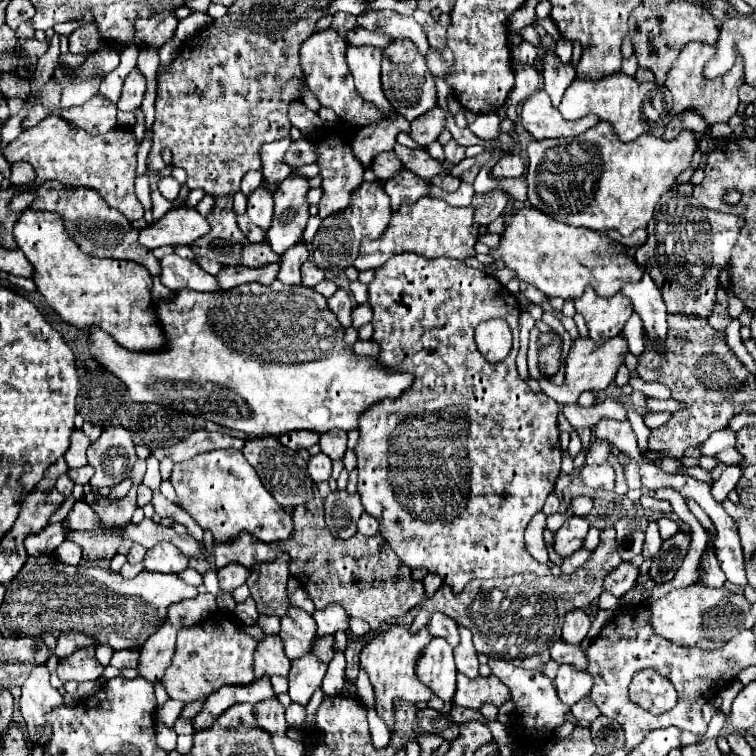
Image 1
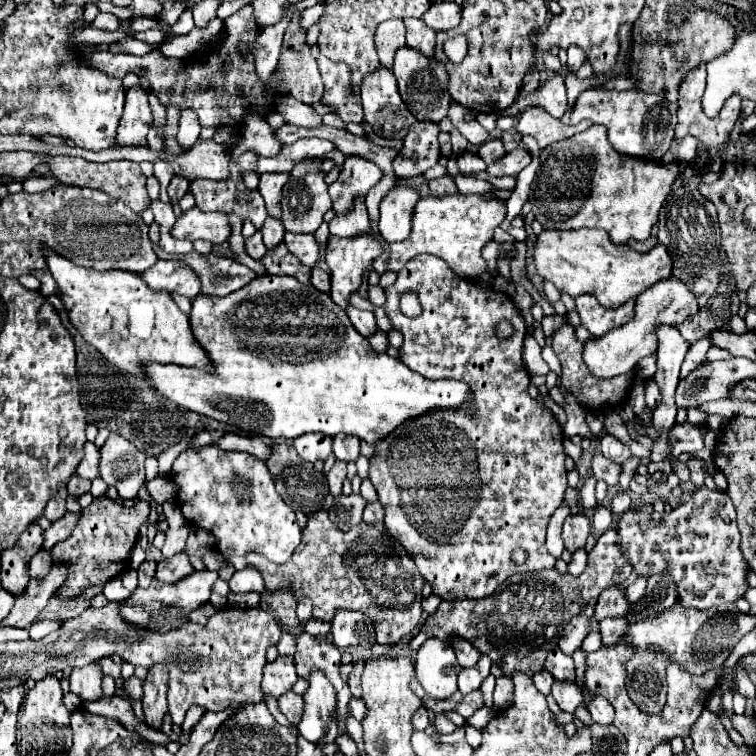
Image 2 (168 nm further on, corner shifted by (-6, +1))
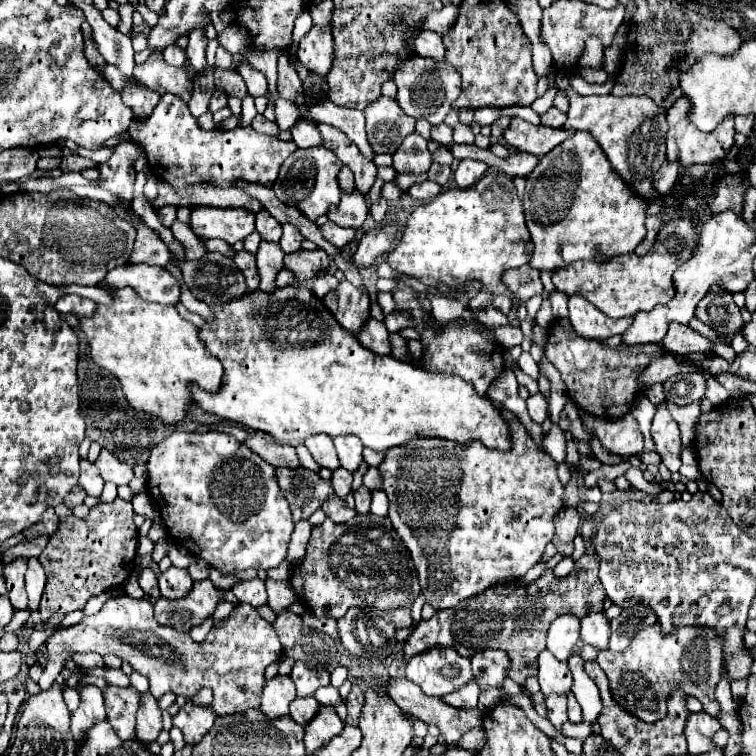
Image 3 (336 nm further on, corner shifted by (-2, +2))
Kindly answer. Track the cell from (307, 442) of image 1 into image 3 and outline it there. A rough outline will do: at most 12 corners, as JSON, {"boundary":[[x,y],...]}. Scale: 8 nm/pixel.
{"boundary":[[319,433],[305,439],[313,459],[337,469],[339,459],[331,437]]}

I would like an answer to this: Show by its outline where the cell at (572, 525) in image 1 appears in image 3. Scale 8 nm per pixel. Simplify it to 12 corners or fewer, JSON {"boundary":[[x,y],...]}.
{"boundary":[[573,507],[555,515],[553,543],[561,555],[573,553],[581,515]]}

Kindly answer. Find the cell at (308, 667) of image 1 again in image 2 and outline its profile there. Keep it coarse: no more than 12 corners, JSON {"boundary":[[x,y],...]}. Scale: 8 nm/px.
{"boundary":[[313,672],[299,734],[321,740],[335,718],[335,688]]}

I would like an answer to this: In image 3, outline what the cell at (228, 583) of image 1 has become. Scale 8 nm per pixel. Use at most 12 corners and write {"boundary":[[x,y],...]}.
{"boundary":[[263,579],[239,581],[231,589],[237,601],[253,607],[267,603]]}

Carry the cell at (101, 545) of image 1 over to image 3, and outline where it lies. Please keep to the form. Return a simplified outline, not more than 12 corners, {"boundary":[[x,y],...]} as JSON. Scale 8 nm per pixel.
{"boundary":[[133,505],[63,517],[39,555],[47,621],[123,585]]}

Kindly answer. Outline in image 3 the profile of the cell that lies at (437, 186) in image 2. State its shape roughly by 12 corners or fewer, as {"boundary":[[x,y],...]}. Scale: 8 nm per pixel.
{"boundary":[[433,181],[409,187],[413,199],[427,201],[443,189]]}

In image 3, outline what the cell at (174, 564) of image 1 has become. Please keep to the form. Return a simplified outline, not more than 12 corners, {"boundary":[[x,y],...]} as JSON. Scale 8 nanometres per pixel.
{"boundary":[[169,567],[159,575],[161,595],[187,595],[193,579],[187,569]]}

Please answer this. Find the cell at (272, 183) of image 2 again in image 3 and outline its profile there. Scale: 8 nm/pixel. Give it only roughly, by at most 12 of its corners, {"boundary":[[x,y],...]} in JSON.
{"boundary":[[267,209],[257,213],[261,239],[279,241],[281,223]]}

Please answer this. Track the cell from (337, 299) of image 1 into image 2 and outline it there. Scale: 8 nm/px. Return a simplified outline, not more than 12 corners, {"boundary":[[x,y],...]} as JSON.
{"boundary":[[351,306],[347,316],[355,330],[373,336],[379,330],[373,312]]}

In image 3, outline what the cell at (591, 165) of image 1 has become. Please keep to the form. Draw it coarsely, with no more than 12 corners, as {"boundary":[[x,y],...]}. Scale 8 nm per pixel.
{"boundary":[[591,133],[527,177],[535,269],[631,253],[651,201]]}

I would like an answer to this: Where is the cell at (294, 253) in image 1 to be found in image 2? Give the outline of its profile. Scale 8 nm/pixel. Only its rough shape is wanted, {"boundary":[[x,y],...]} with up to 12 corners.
{"boundary":[[285,234],[285,244],[305,266],[319,260],[313,234]]}

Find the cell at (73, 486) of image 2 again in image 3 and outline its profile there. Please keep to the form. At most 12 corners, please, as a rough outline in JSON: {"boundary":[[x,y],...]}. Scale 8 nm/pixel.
{"boundary":[[77,485],[67,493],[65,503],[67,507],[83,503],[85,489]]}

